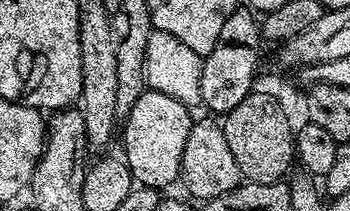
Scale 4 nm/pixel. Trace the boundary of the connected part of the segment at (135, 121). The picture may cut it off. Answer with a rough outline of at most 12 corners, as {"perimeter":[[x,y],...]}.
{"perimeter":[[151,89],[122,123],[122,155],[139,186],[181,178],[194,122]]}

